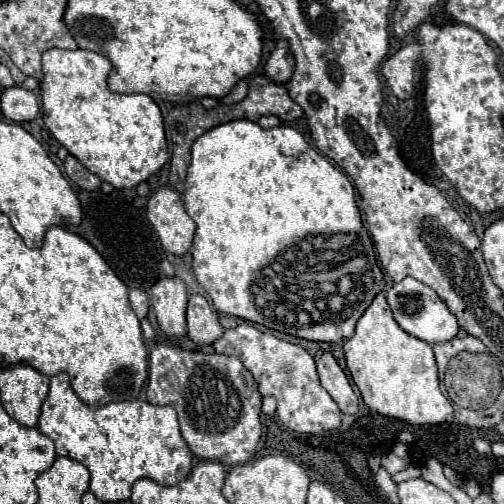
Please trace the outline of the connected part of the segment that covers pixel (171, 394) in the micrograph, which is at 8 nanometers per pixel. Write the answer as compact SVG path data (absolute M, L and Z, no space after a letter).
M155 343L149 351L149 381L147 381L147 401L151 405L171 405L179 415L181 437L197 459L213 459L223 465L245 463L257 449L261 437L261 393L255 379L243 367L237 357L227 355L207 355L201 351L185 351L175 345Z

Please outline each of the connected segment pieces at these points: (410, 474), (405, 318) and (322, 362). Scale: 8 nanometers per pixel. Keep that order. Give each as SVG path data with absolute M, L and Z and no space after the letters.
M410 464L407 469L400 471L392 476L392 479L395 483L400 483L412 478L421 477L421 468L419 466L414 467L413 464Z
M405 277L403 281L395 283L387 291L387 303L389 303L399 327L421 341L427 341L431 345L447 343L447 341L455 339L459 333L457 317L449 311L449 307L437 297L437 293L431 287L427 287L425 283L413 279L413 277Z
M325 351L321 355L321 359L317 361L317 373L321 379L323 389L331 395L331 399L339 405L341 413L345 415L355 415L357 413L357 405L359 399L353 393L347 375L343 373L343 369L337 365L337 361L333 359L333 355L329 351Z

